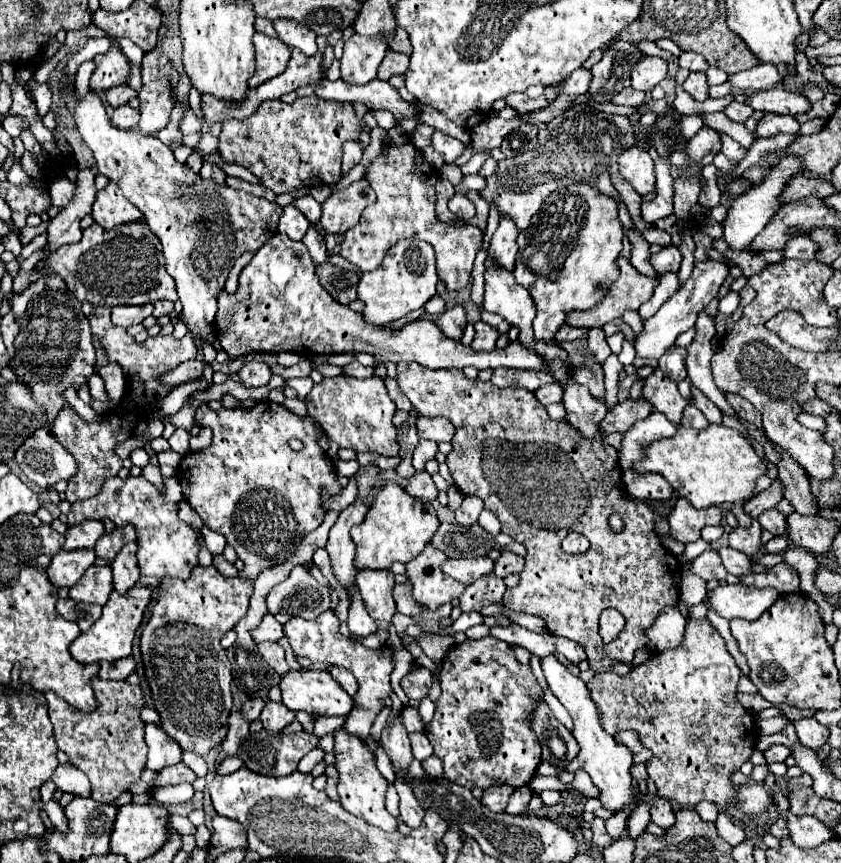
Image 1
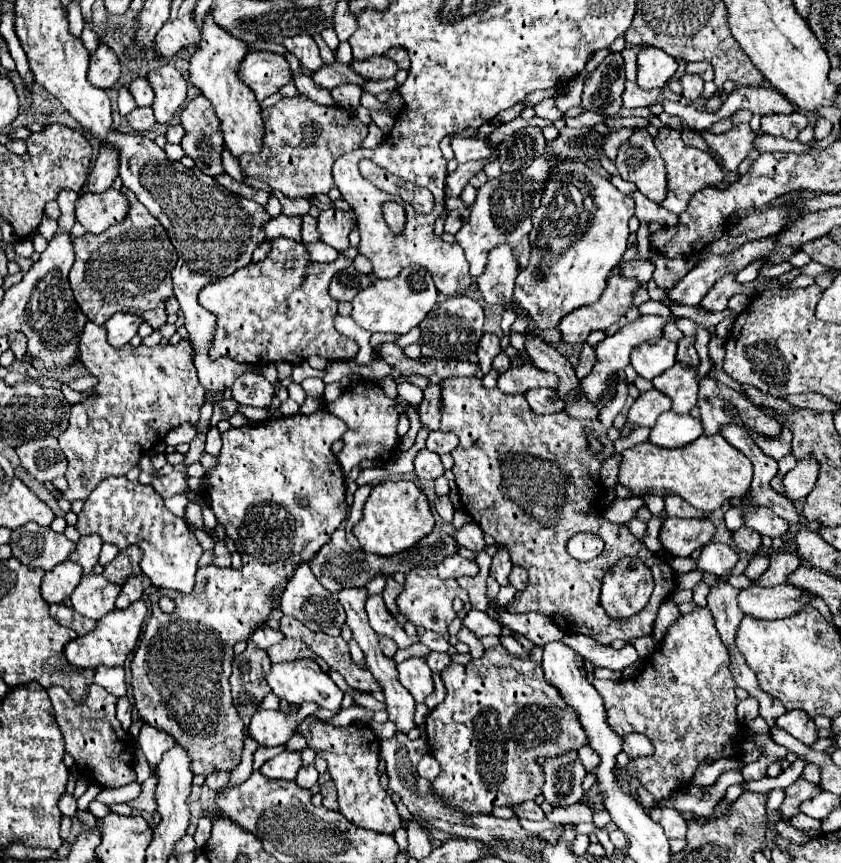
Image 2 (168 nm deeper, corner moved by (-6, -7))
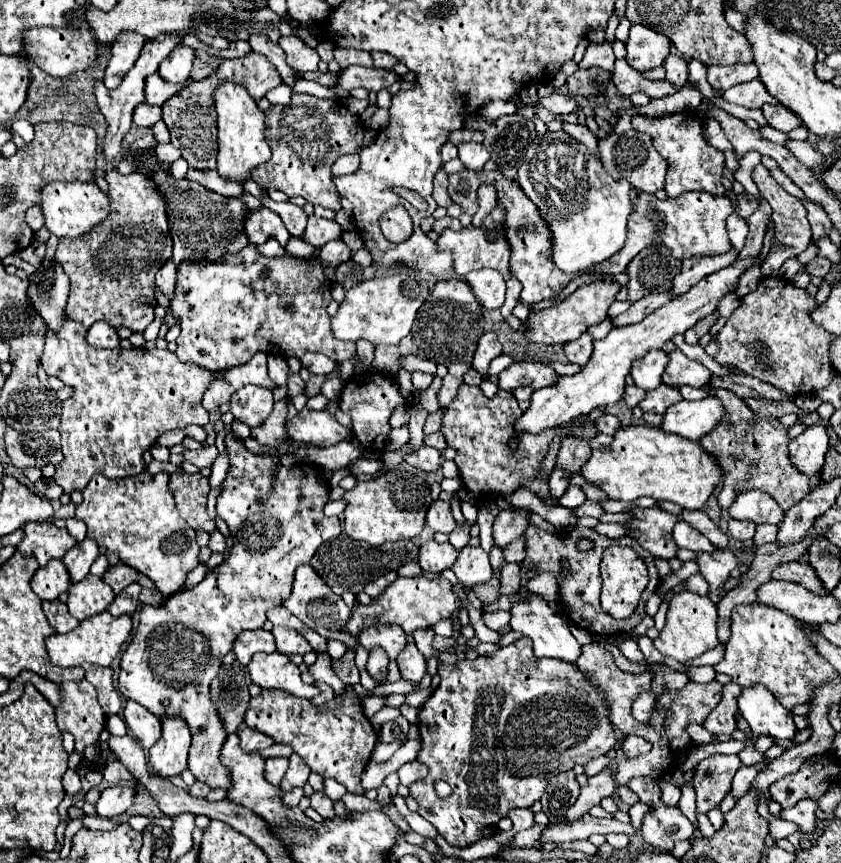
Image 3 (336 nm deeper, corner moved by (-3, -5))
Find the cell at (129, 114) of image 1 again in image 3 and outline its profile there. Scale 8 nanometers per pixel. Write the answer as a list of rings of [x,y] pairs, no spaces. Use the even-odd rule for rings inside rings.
[[[144,102],[144,104],[136,106],[136,110],[134,110],[134,124],[144,126],[144,128],[154,126],[160,118],[162,118],[160,106],[150,106],[150,104]]]

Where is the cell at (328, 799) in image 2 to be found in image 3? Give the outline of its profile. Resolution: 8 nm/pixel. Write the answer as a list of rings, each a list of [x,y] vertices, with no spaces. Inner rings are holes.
[[[314,792],[312,794],[312,798],[310,798],[310,806],[322,816],[322,818],[326,818],[326,820],[330,820],[330,818],[336,818],[336,812],[334,812],[334,802],[324,794],[324,792]]]

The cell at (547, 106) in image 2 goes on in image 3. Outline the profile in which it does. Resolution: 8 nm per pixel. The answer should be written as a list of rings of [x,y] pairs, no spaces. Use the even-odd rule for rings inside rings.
[[[552,92],[548,98],[542,98],[540,104],[552,114],[570,114],[578,108],[576,98],[570,94],[562,94],[562,92]]]

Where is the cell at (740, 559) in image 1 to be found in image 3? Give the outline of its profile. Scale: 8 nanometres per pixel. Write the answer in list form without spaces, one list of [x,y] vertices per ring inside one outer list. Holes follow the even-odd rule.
[[[680,520],[674,530],[672,530],[672,538],[680,548],[688,548],[694,552],[714,552],[716,548],[708,542],[708,538],[704,534],[700,534],[698,530],[694,530],[688,522]]]

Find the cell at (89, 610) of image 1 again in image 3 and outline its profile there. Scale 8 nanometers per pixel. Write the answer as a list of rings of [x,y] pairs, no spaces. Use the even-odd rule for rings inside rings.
[[[56,600],[56,610],[54,610],[54,602],[42,602],[42,608],[44,608],[44,614],[46,614],[50,626],[56,632],[70,632],[80,624],[76,618],[70,616],[66,604],[62,604],[58,600]]]

